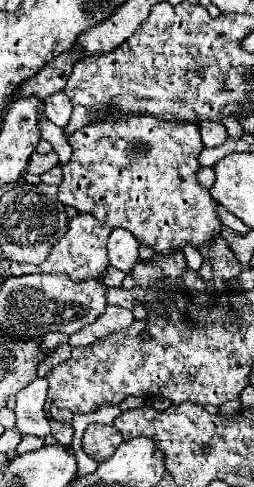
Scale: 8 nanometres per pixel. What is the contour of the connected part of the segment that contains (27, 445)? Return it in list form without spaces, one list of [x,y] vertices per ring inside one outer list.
[[[22,436],[22,442],[18,444],[16,452],[18,454],[24,454],[24,452],[38,450],[40,446],[44,446],[44,438],[38,438],[38,436]]]

